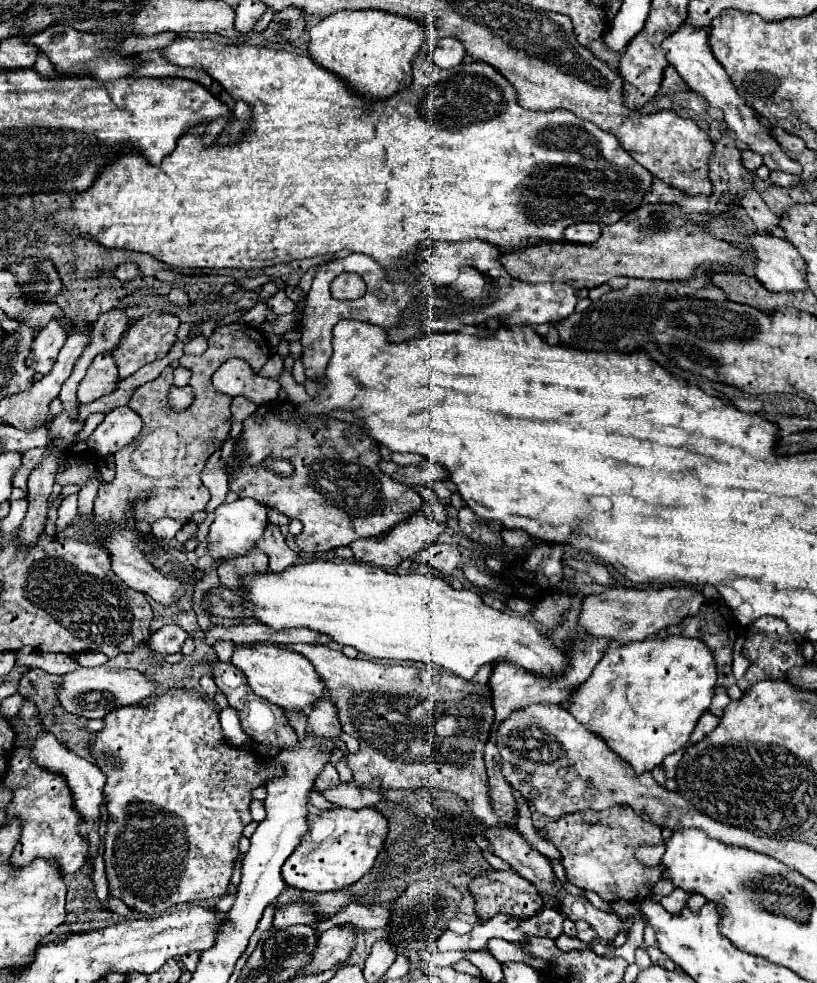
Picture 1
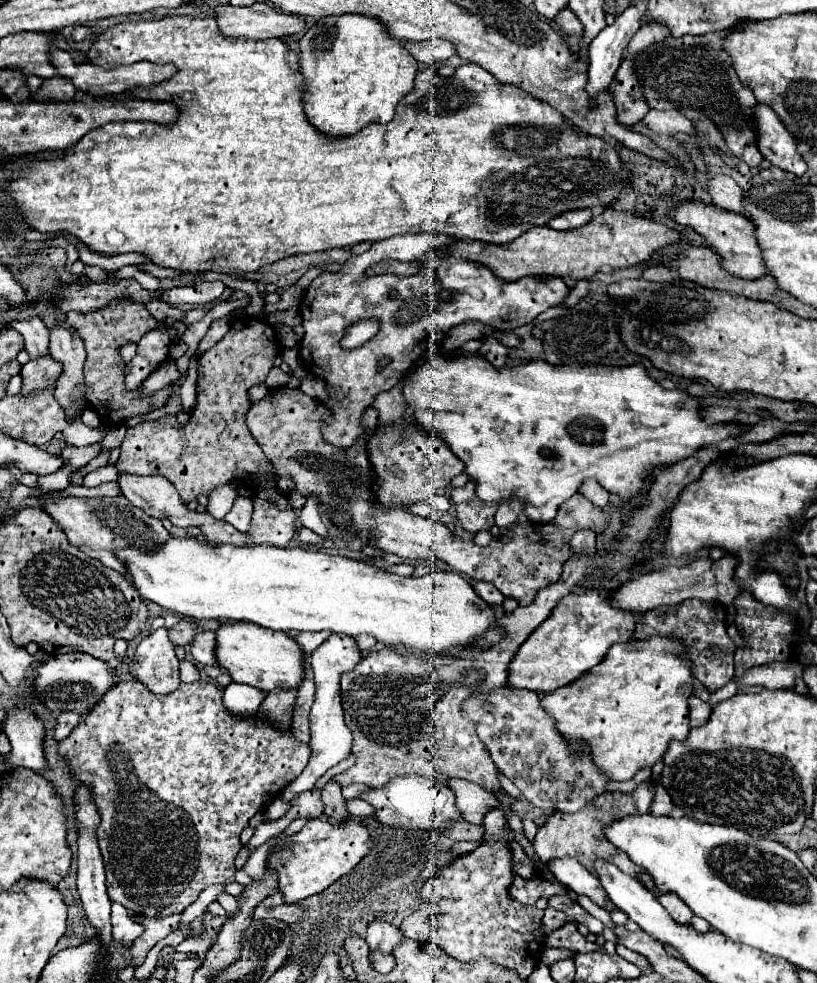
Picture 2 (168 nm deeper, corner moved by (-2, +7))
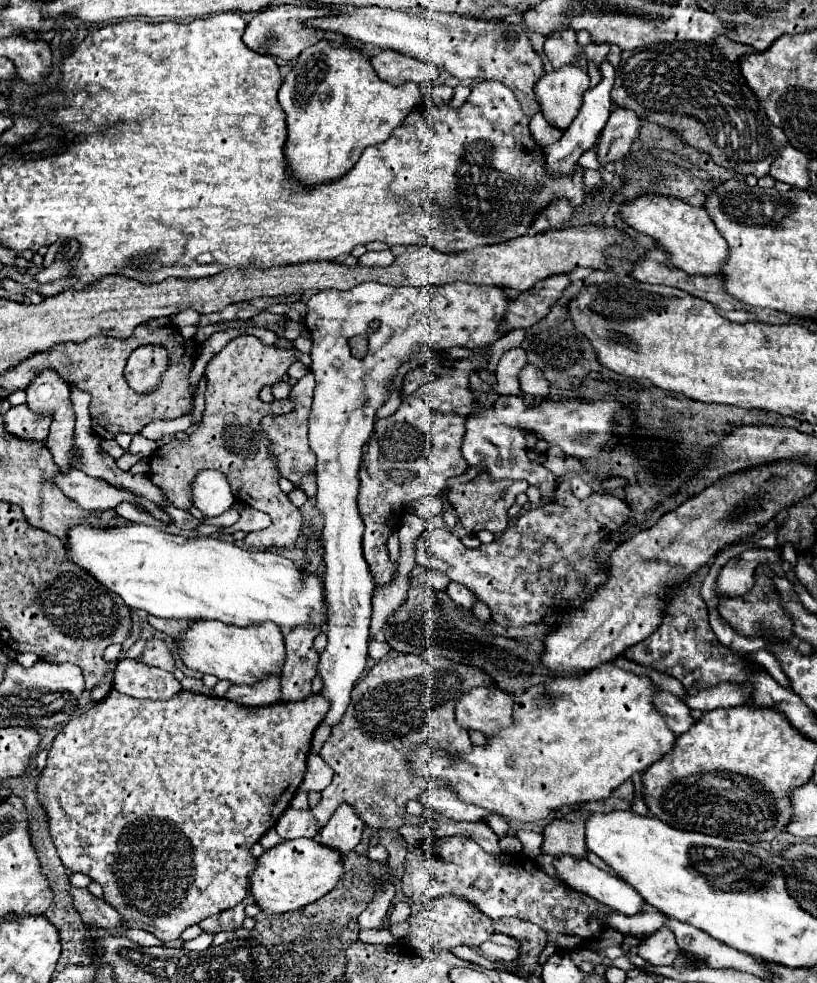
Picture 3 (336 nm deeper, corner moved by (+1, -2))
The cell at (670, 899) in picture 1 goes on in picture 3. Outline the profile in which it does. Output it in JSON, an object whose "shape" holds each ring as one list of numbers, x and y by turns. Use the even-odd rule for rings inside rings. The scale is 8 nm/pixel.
{"shape":[[662,927,650,933,648,937,642,937,638,945,638,955,650,961,650,965,672,965,678,953,680,953,678,943,668,927]]}

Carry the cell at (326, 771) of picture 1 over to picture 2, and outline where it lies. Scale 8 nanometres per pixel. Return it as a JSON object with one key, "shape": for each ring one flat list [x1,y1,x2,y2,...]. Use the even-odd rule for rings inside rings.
{"shape":[[327,782,327,786,321,790,321,798,325,804,325,816,333,826,343,824,351,814,347,812,345,806,345,798,341,794,341,786,337,786,337,782]]}

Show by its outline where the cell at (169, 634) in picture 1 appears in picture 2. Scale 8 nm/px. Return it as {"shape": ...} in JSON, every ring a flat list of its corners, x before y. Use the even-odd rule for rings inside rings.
{"shape":[[159,628,141,640,133,664,129,666,129,674,153,694,171,694,177,690,181,684,179,660,165,628]]}

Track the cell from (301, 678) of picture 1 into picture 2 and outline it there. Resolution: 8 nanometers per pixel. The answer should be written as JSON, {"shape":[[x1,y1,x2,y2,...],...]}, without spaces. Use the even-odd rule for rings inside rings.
{"shape":[[221,622,215,632,215,654,221,668,231,674,233,682,255,686,263,692,275,688,297,688,303,682,303,652,287,632,265,630,251,622]]}

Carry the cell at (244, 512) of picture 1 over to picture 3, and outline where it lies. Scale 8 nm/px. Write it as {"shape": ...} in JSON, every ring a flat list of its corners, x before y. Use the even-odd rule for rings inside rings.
{"shape":[[202,471,194,479,194,505,206,517,218,517,234,505,234,495,226,477,220,471]]}

